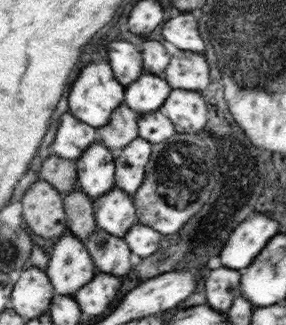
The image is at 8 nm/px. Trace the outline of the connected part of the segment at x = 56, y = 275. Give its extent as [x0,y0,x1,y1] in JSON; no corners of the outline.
[45,234,96,297]

